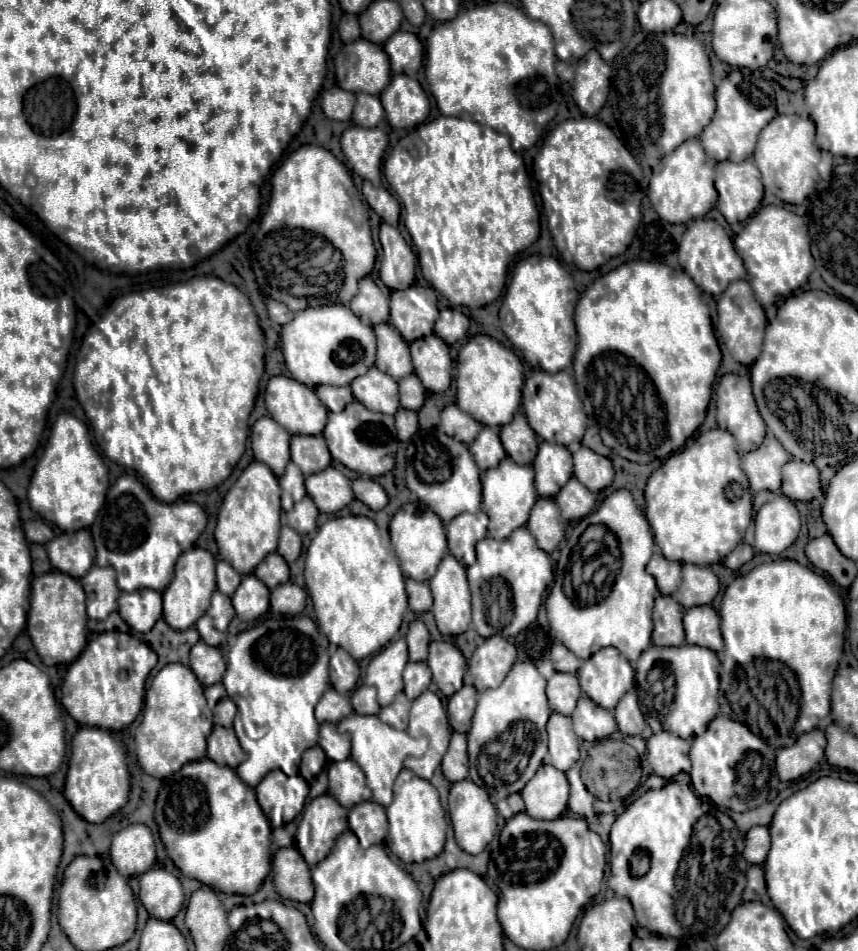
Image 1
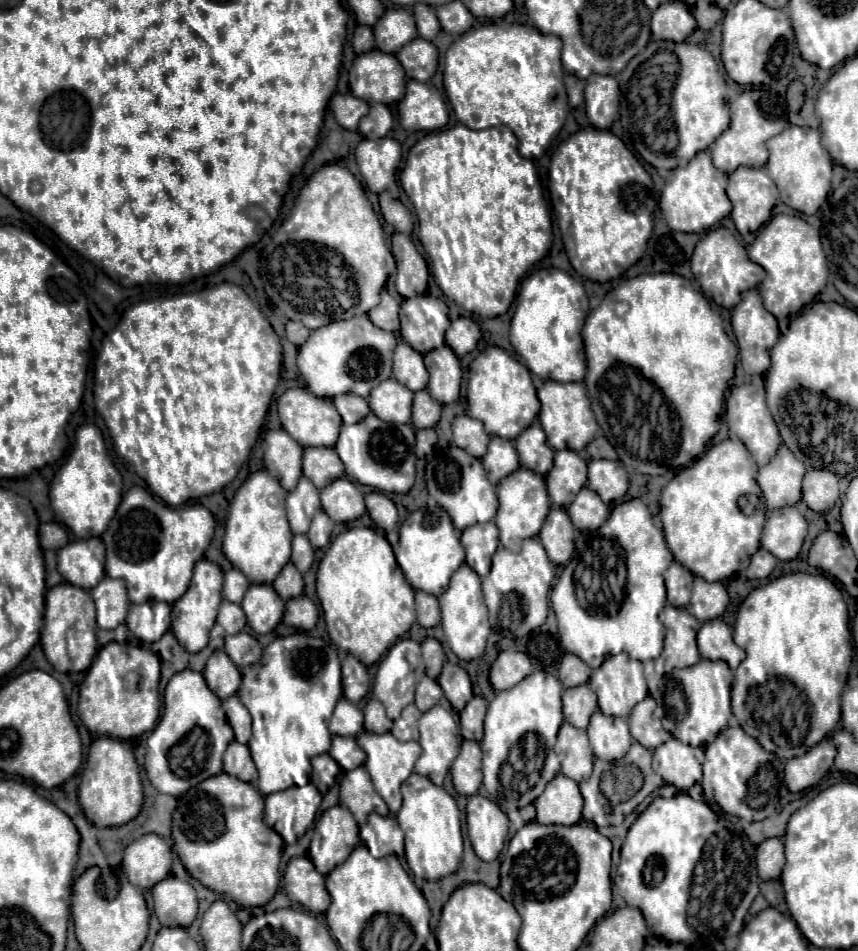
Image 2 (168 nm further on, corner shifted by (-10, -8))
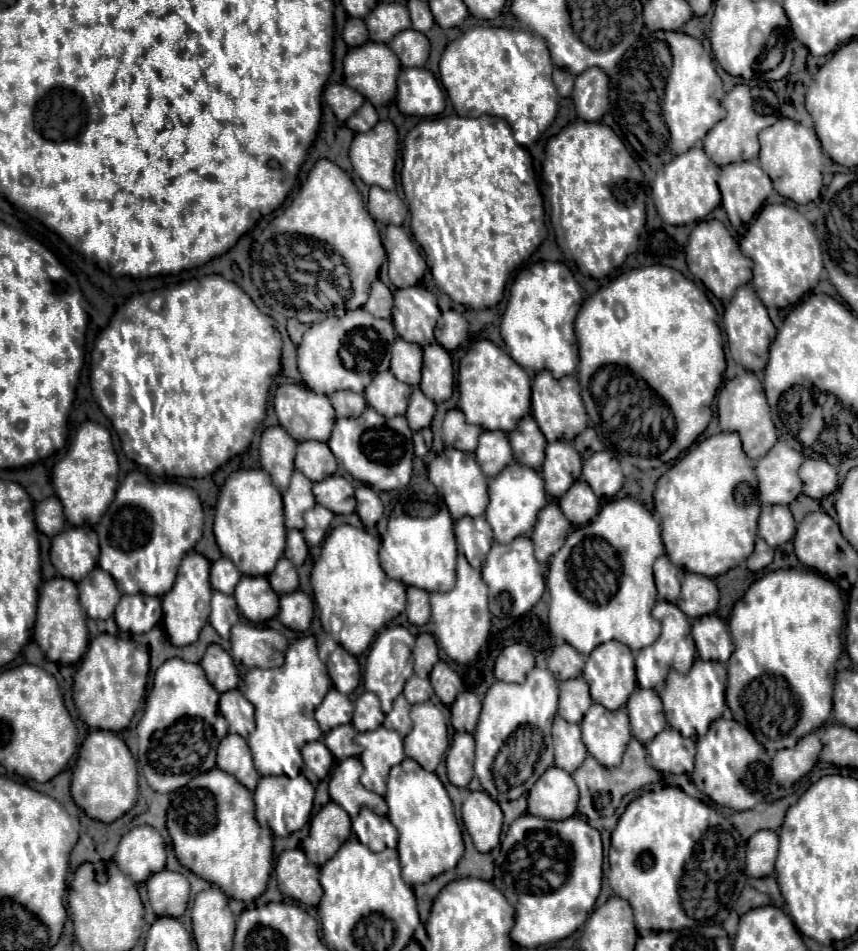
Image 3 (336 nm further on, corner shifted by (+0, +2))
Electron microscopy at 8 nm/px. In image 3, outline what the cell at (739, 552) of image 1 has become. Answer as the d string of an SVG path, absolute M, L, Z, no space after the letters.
M757 540L757 544L755 544L755 552L747 558L747 568L751 570L751 572L757 572L757 570L761 570L761 568L765 568L765 566L769 566L771 562L773 562L773 548L765 542L765 540Z

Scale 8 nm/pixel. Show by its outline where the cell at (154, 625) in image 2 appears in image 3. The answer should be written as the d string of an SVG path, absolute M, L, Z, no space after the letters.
M125 594L115 610L115 622L121 632L145 634L159 620L161 620L161 600L147 594L135 596Z

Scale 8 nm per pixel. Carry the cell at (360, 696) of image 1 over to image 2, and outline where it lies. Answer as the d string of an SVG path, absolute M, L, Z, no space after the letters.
M371 698L363 712L365 712L365 730L367 732L389 732L391 730L393 722L387 718L385 706L379 700Z

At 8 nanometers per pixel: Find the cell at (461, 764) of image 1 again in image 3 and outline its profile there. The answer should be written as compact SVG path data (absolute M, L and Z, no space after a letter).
M457 732L453 736L449 754L447 754L447 776L449 782L465 788L473 778L473 762L475 762L475 740L469 732Z

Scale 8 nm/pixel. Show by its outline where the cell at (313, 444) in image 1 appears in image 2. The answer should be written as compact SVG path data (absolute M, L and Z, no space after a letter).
M305 448L303 474L317 488L325 488L331 480L343 476L343 462L333 448Z

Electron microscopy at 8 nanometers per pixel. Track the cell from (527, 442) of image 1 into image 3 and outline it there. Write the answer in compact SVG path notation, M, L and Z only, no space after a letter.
M525 416L521 420L521 426L517 426L513 434L509 434L509 442L511 442L513 456L517 462L521 462L523 466L535 468L535 470L541 468L547 440L531 416Z

